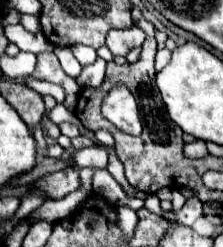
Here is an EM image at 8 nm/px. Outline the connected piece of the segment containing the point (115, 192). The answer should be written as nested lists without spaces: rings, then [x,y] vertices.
[[[94,170],[94,192],[114,206],[130,206],[132,210],[144,208],[144,200],[128,198],[120,188],[120,184],[106,170]]]

